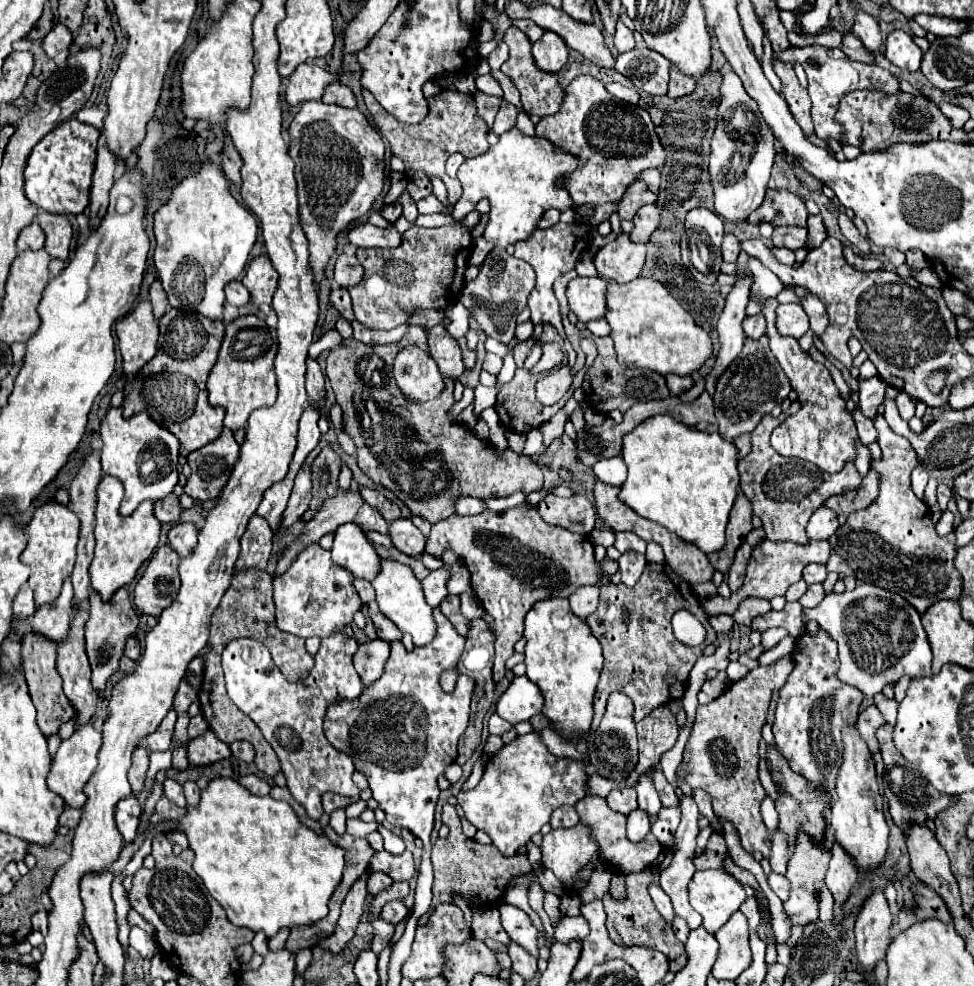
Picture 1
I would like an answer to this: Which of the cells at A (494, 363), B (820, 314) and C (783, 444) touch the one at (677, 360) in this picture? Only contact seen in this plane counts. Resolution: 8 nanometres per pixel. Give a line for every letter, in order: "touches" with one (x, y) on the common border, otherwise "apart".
A: apart
B: apart
C: apart

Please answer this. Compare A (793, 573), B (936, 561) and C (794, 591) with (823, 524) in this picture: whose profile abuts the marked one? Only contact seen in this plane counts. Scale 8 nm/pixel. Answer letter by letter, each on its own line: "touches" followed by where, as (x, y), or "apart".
A: touches (819, 540)
B: touches (835, 532)
C: apart

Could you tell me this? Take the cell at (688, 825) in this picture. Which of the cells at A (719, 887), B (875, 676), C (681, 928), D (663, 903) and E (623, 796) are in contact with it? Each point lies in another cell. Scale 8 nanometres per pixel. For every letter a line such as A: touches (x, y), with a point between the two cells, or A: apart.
A: touches (689, 900)
B: apart
C: touches (685, 921)
D: touches (669, 898)
E: apart

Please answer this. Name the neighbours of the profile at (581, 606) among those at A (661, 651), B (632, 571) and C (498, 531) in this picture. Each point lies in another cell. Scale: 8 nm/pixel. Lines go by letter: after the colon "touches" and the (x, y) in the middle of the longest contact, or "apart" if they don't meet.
A: touches (597, 604)
B: apart
C: touches (580, 587)

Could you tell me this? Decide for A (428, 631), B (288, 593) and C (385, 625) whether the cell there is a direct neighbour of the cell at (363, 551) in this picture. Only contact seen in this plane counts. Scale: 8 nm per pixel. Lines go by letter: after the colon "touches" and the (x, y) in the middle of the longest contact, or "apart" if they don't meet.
A: touches (378, 571)
B: touches (341, 565)
C: apart

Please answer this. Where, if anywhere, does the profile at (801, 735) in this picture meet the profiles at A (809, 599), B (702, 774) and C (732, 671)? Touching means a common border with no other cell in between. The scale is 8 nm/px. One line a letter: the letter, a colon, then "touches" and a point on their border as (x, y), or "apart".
A: apart
B: touches (790, 672)
C: apart

